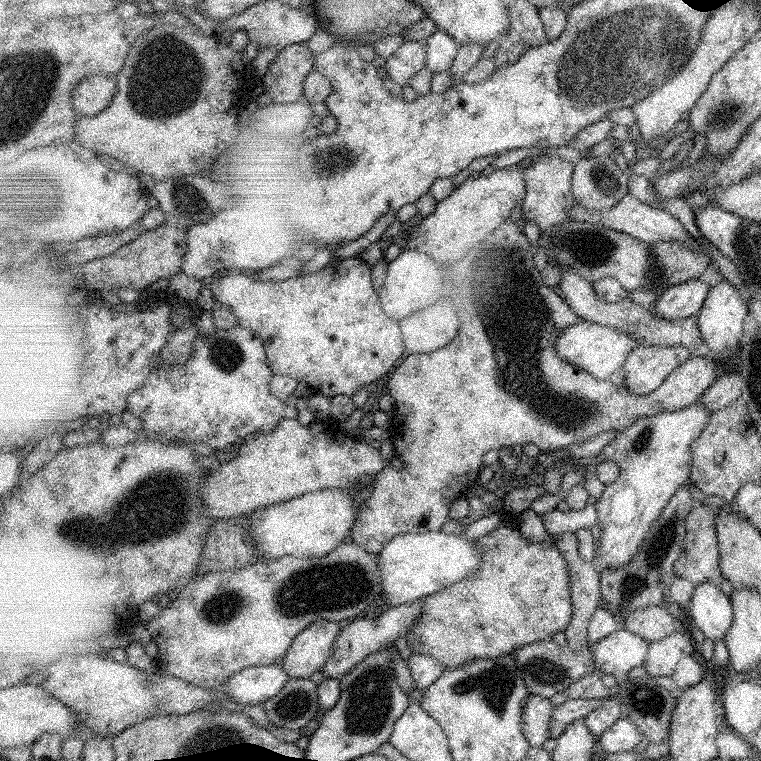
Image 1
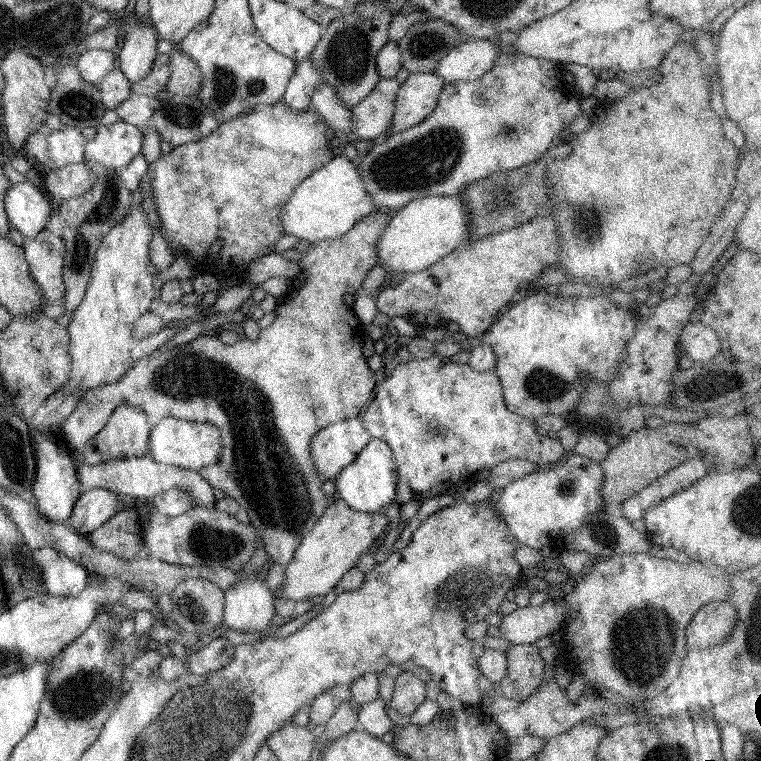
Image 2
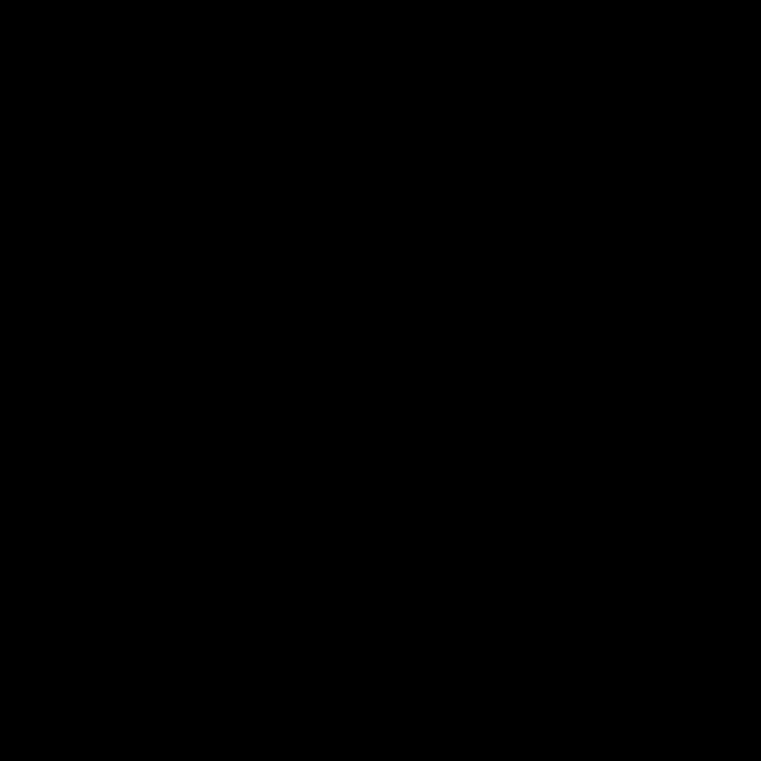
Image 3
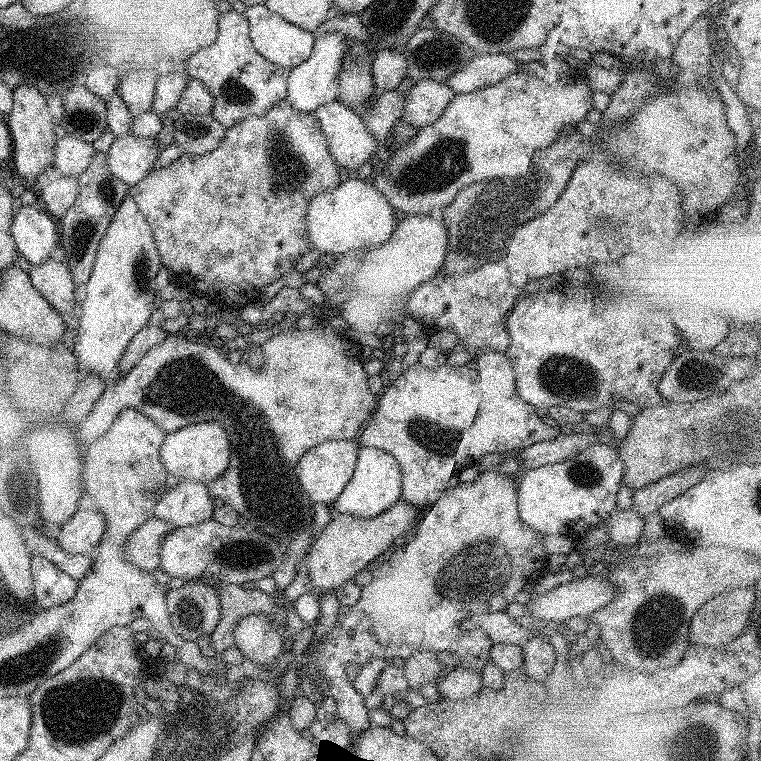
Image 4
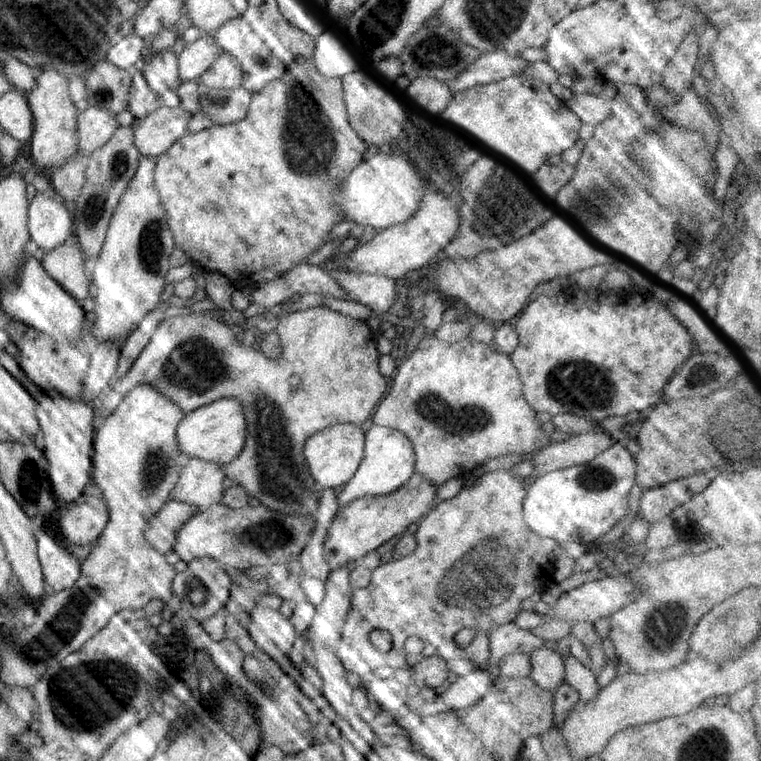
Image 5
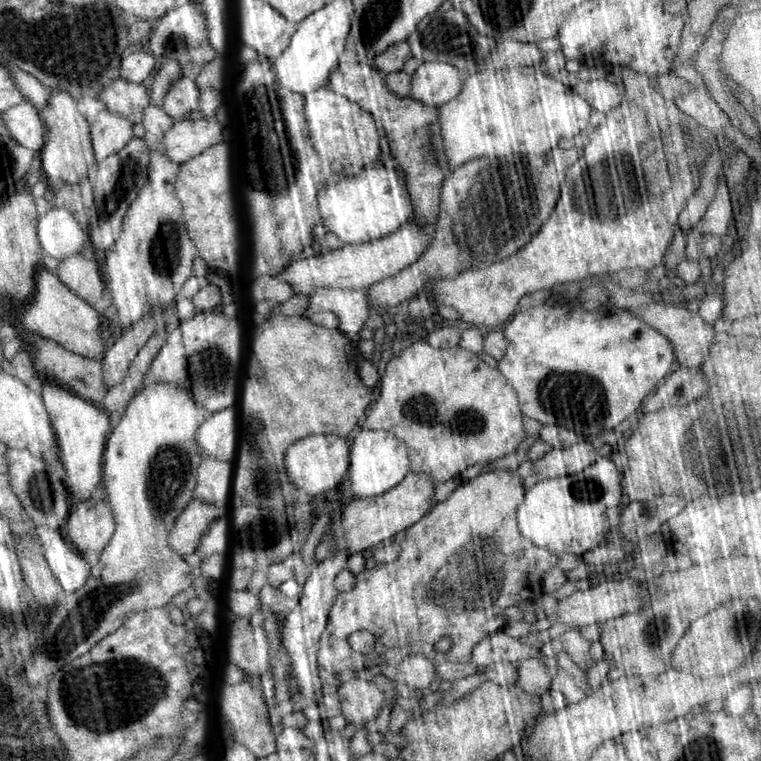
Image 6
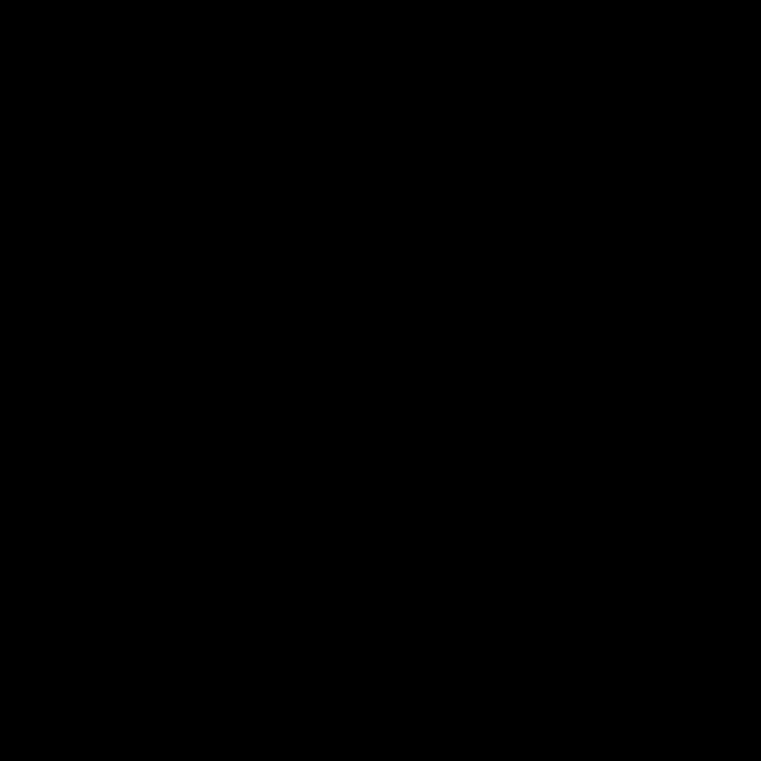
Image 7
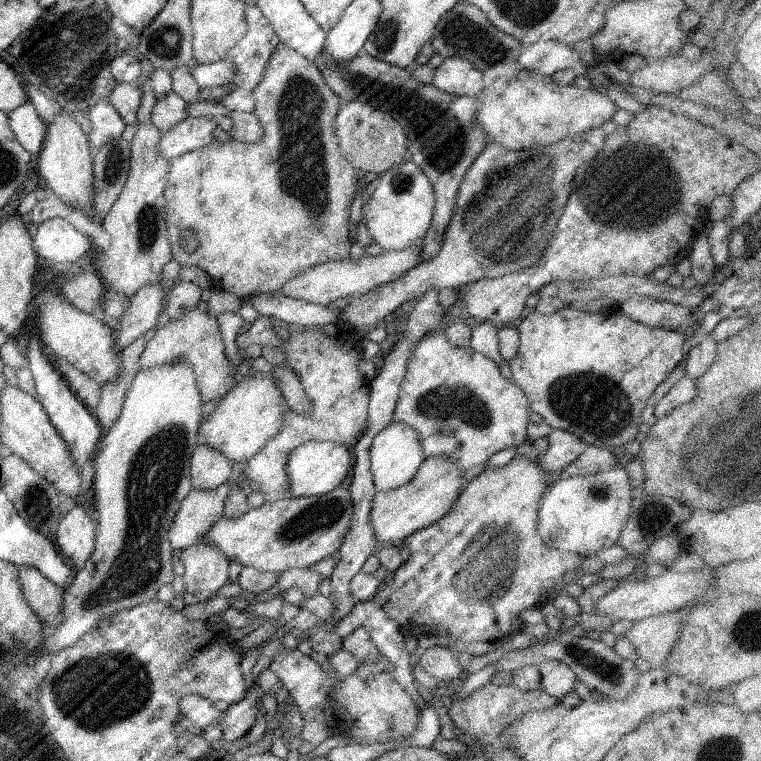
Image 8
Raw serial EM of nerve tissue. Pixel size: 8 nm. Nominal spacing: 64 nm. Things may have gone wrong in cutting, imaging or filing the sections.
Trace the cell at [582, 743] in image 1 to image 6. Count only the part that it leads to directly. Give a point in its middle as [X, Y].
[183, 98]

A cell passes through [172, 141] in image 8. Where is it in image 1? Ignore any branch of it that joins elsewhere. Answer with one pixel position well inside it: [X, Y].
[614, 655]

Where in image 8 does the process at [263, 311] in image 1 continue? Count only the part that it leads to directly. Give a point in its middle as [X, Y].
[464, 409]

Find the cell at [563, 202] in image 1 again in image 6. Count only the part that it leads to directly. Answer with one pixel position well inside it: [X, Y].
[248, 647]

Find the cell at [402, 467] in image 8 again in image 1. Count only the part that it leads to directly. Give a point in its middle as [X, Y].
[413, 281]

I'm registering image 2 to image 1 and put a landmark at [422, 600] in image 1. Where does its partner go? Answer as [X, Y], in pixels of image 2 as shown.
[307, 169]

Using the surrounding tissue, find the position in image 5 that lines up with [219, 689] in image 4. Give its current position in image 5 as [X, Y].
[226, 673]

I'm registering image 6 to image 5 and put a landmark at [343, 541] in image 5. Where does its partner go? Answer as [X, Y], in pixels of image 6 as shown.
[326, 545]

